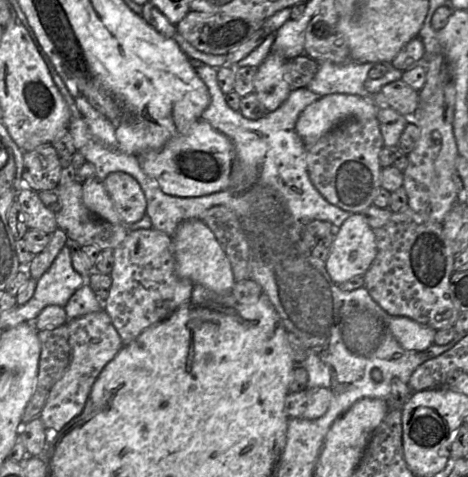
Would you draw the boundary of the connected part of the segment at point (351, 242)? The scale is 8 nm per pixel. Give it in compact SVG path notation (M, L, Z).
M351 214L335 230L331 251L325 261L325 268L336 284L350 280L354 276L364 276L377 254L375 235L362 214Z

